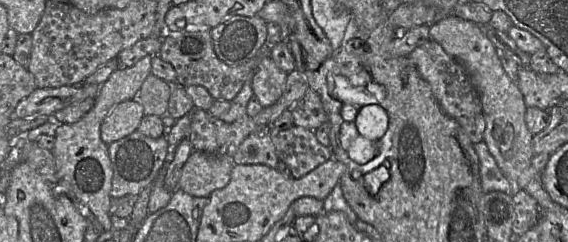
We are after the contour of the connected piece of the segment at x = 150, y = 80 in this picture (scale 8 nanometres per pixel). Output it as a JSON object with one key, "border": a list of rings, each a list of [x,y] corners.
{"border":[[[151,73],[138,92],[138,101],[143,105],[145,115],[165,115],[172,88],[173,85]]]}

